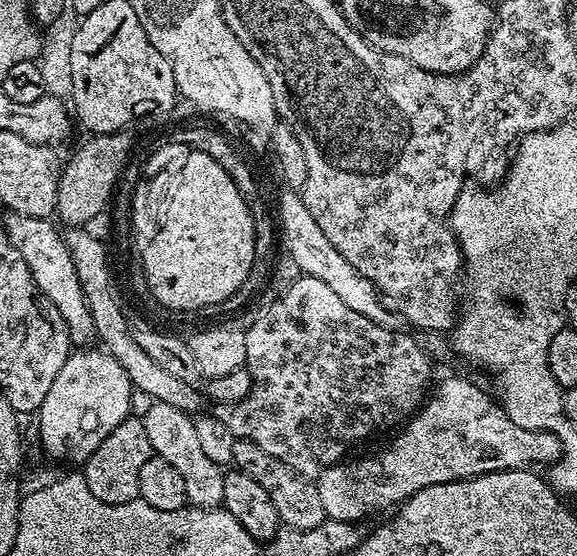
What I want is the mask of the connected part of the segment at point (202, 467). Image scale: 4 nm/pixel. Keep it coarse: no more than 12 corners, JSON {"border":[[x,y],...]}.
{"border":[[151,402],[154,457],[173,464],[188,503],[222,507],[225,470],[205,456],[195,418]]}

